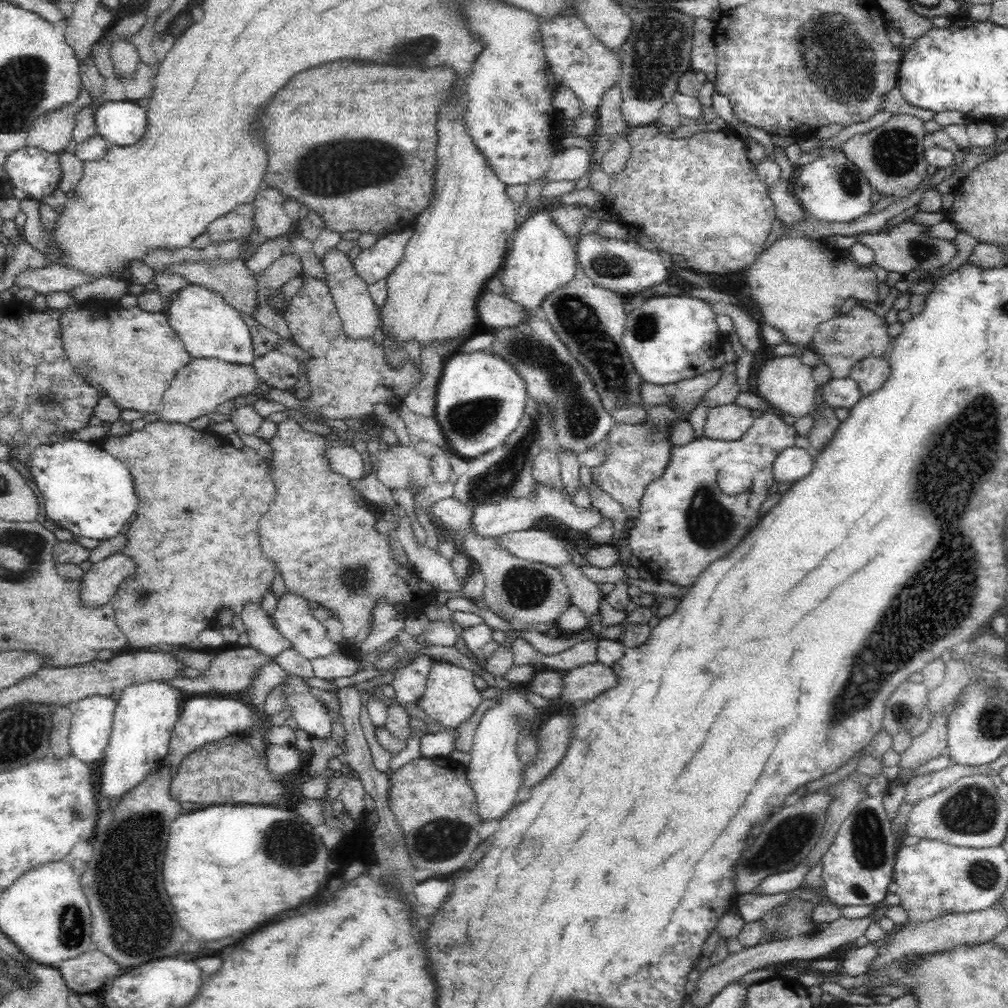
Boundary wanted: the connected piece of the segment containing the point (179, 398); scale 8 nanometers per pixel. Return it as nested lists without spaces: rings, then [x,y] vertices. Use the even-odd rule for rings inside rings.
[[[192,359],[191,362],[180,368],[170,387],[164,392],[161,407],[159,409],[159,418],[174,424],[189,424],[192,420],[204,416],[211,416],[219,405],[224,402],[235,400],[242,395],[255,394],[259,385],[259,378],[254,371],[253,366],[229,364],[228,362],[217,359]]]

